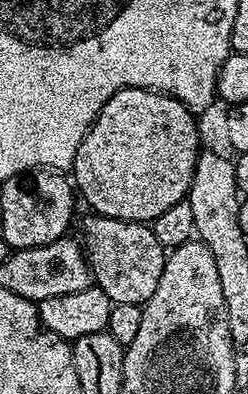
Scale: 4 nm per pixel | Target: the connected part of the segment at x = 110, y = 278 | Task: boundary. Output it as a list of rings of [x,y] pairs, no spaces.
[[[90,214],[82,224],[82,236],[93,283],[102,288],[114,304],[142,306],[156,294],[168,252],[156,242],[156,234],[149,223]]]

